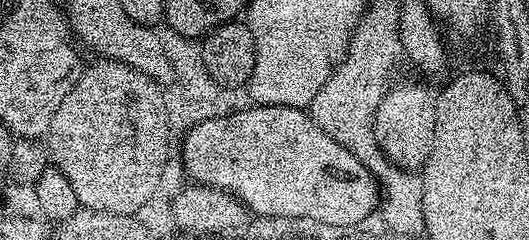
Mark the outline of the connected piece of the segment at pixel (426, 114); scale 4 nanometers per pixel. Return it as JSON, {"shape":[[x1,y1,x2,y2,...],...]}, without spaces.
{"shape":[[401,86,386,94,378,103,374,124,375,139,382,152,395,166,420,171,428,160,435,134,435,101,425,89]]}

